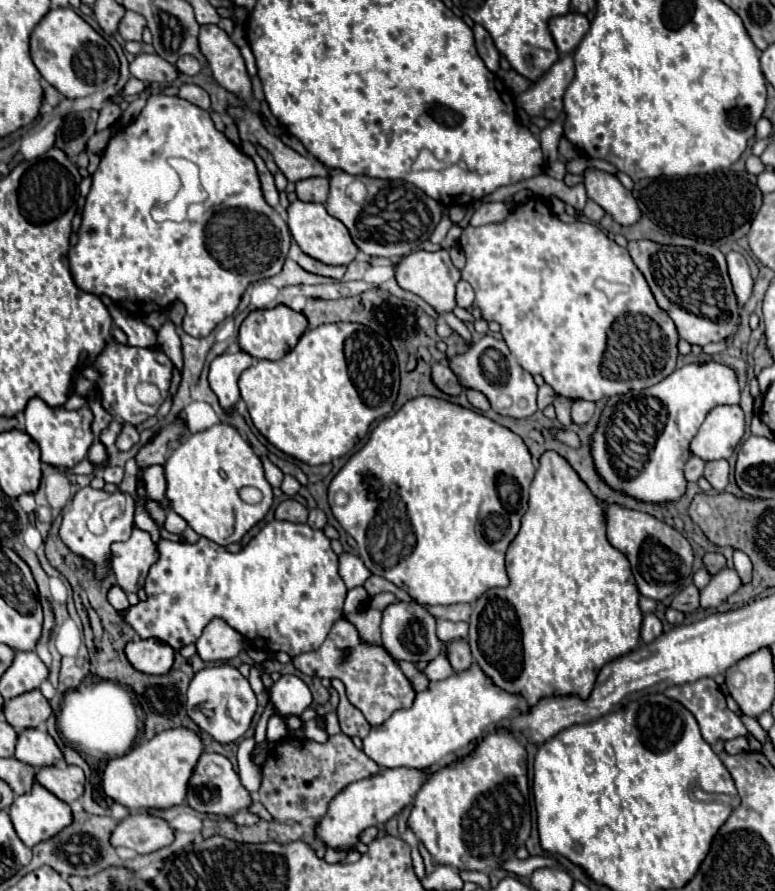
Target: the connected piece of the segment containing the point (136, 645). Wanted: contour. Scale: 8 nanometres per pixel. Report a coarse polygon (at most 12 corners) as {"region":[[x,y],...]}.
{"region":[[161,640],[125,646],[131,666],[143,674],[167,674],[173,648]]}

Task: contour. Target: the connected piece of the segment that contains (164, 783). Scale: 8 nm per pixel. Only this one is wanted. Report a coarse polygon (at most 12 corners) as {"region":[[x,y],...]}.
{"region":[[191,730],[159,732],[107,762],[103,792],[127,810],[185,800],[201,752]]}

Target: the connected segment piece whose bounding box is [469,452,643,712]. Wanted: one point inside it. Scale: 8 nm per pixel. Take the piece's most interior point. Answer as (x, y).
(571, 607)

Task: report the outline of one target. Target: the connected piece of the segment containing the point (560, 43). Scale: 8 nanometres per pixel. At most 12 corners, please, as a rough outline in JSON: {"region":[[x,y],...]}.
{"region":[[583,14],[549,20],[551,36],[561,54],[577,48],[589,32]]}

